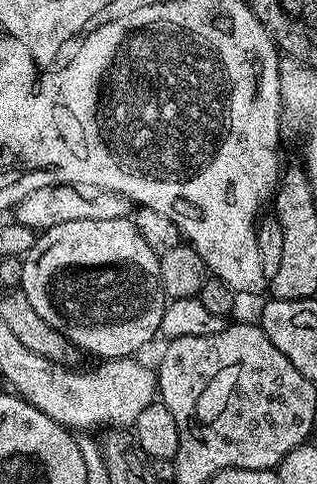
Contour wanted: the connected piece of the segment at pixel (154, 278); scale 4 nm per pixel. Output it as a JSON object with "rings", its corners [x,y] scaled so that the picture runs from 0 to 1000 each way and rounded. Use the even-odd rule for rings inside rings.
{"rings":[[[338,450],[334,455],[186,459],[186,467],[161,467],[139,473],[114,490],[91,521],[73,529],[66,537],[66,593],[60,603],[76,620],[91,626],[98,640],[110,640],[110,649],[123,649],[123,657],[136,657],[136,665],[148,665],[148,674],[186,680],[246,721],[262,719],[300,736],[322,736],[322,746],[331,748],[375,744],[432,731],[420,727],[438,725],[483,692],[492,696],[505,688],[508,659],[521,647],[521,630],[527,626],[524,607],[508,597],[505,548],[508,539],[498,523],[483,521],[476,508],[464,508],[464,492],[451,492],[451,483],[438,479],[429,461],[416,452]]]}

